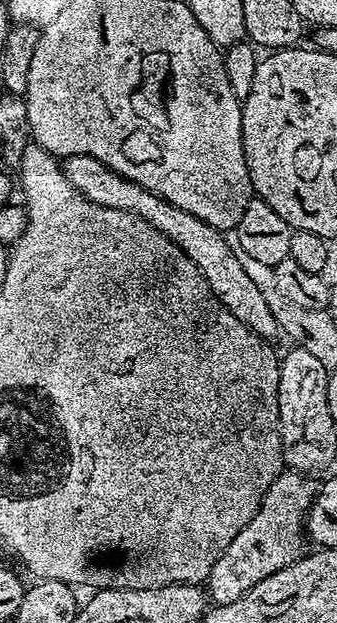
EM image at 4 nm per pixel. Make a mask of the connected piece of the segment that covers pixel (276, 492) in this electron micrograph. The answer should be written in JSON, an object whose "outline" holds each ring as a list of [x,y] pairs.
{"outline":[[[287,469],[271,482],[261,497],[261,505],[253,521],[249,521],[249,525],[245,525],[233,541],[229,541],[207,575],[205,591],[212,604],[229,605],[229,601],[237,601],[237,597],[249,593],[257,581],[265,581],[265,577],[273,577],[277,569],[285,569],[285,565],[293,560],[303,558],[303,546],[309,543],[305,534],[307,510],[313,505],[317,494],[317,483],[311,479],[314,478]]]}

